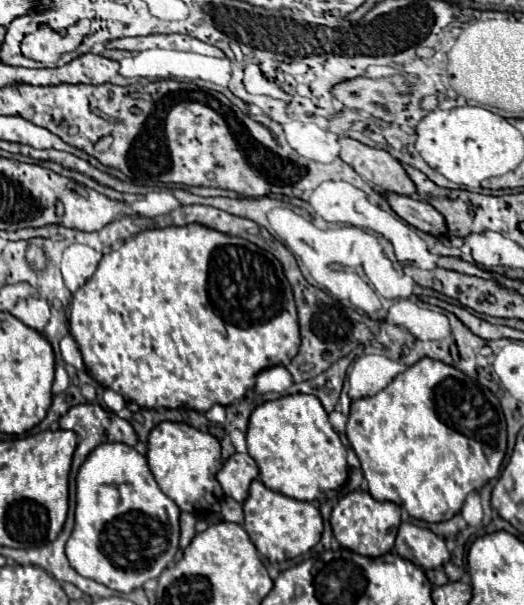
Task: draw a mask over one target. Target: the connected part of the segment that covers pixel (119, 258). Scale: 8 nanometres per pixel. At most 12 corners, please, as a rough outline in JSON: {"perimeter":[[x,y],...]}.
{"perimeter":[[203,224],[105,254],[71,336],[143,408],[233,404],[301,336],[283,264]]}

